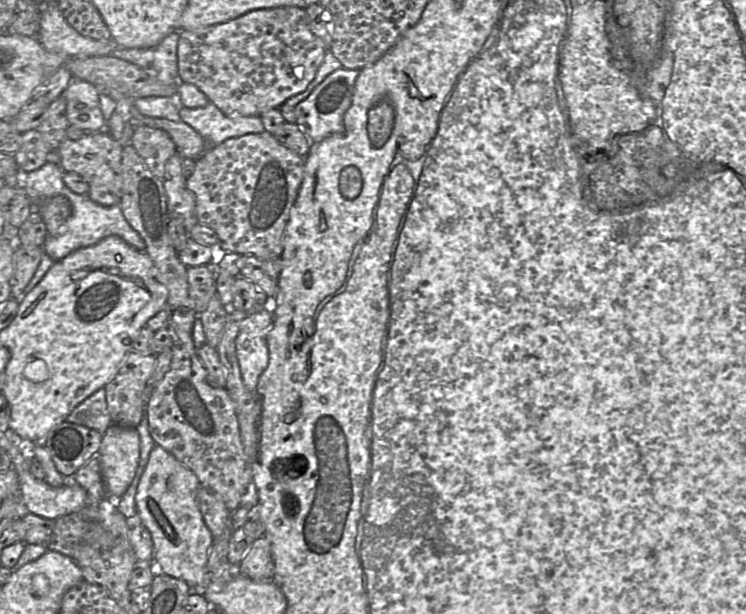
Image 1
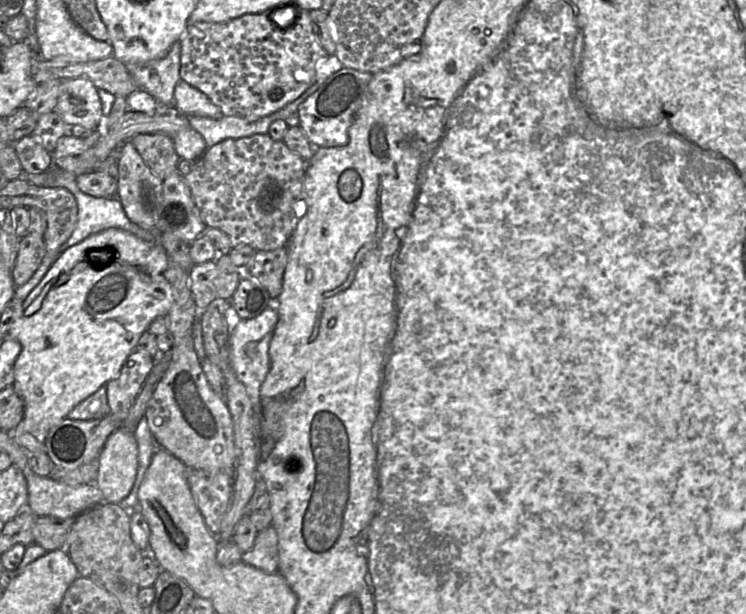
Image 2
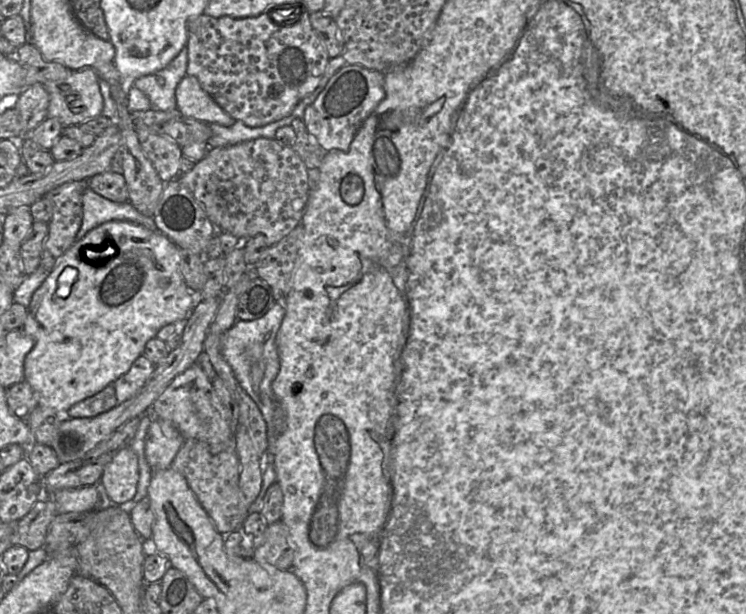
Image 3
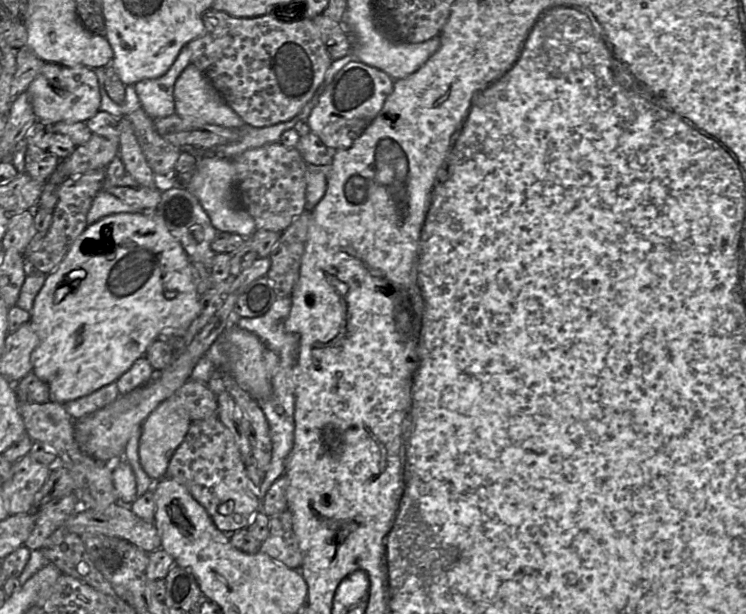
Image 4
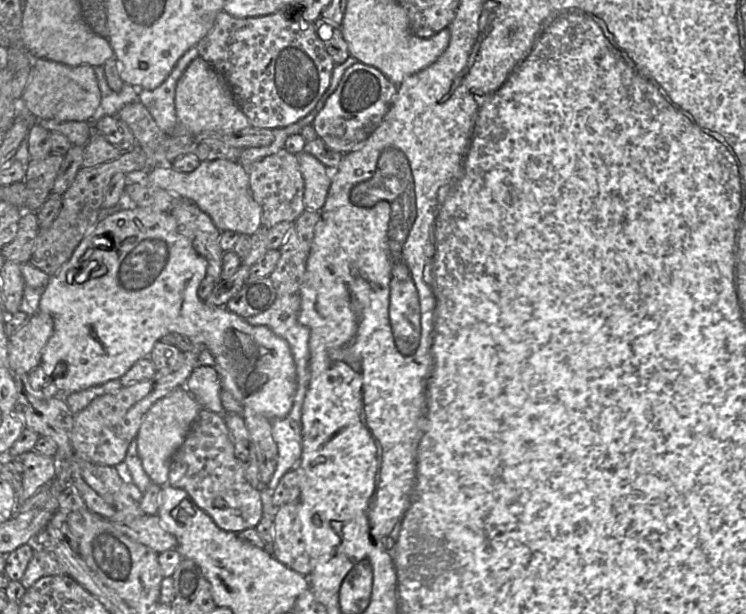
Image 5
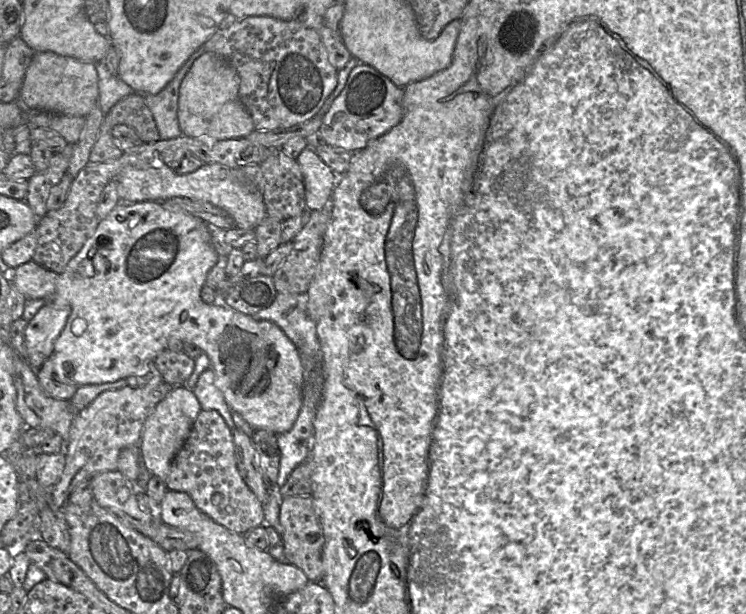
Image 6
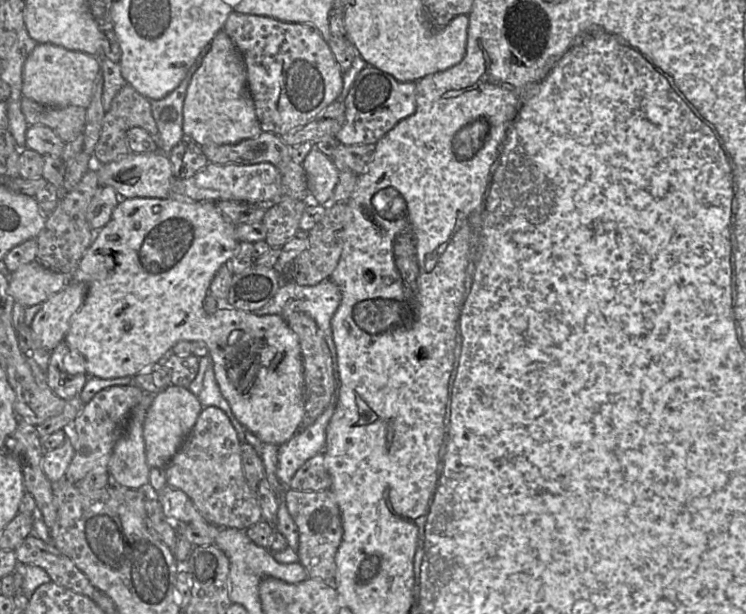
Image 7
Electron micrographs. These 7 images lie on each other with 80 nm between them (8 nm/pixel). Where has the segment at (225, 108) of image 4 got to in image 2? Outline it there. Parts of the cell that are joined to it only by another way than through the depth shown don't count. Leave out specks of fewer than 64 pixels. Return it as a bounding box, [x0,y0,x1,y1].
[173,79,223,119]

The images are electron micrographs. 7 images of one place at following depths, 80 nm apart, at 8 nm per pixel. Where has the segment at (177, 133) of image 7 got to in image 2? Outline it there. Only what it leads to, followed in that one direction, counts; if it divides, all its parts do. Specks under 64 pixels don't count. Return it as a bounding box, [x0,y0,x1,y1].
[126,41,181,106]

